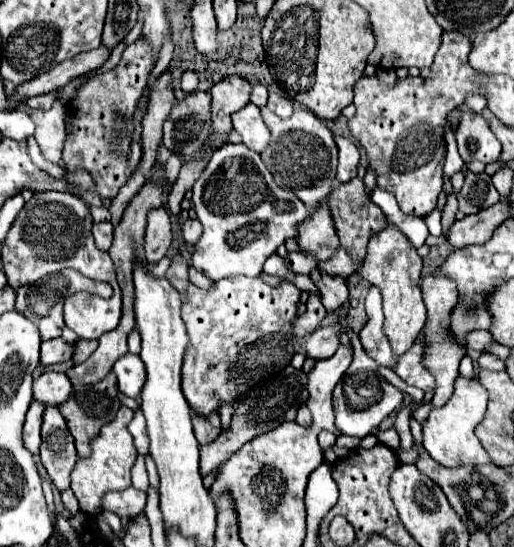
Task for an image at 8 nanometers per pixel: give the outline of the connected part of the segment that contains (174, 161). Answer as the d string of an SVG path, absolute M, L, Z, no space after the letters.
M172 153L170 159L166 161L166 177L168 177L168 185L174 185L174 181L178 179L180 165L182 165L182 159L180 159L176 153Z

